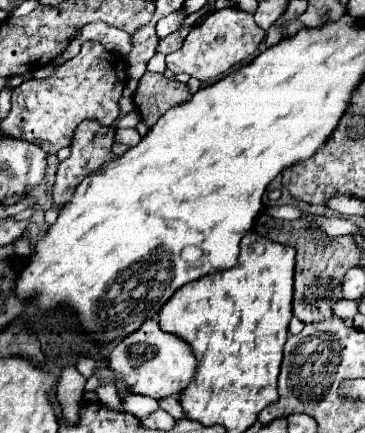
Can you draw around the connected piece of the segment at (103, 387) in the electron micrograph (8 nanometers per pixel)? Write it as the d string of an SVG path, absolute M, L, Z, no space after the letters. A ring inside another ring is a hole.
M106 382L106 384L100 384L96 388L96 396L100 402L104 402L104 406L112 408L112 410L122 410L122 402L118 398L118 388L116 384L112 382Z

